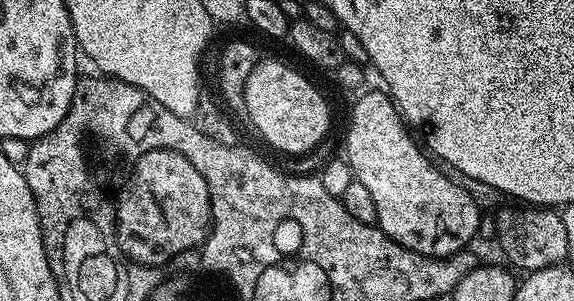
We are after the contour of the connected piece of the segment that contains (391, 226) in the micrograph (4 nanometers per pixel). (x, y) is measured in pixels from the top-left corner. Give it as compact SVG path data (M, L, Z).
M366 89L357 96L358 99L354 103L354 108L350 111L350 124L346 127L346 152L344 158L349 163L354 178L360 181L360 185L366 186L368 193L372 193L372 202L376 204L376 217L378 218L377 226L381 227L382 232L387 235L389 239L394 239L401 247L406 247L410 251L418 251L422 255L429 255L431 257L445 257L448 255L455 255L457 251L463 250L474 239L474 234L478 231L478 211L480 205L475 201L467 191L465 191L460 184L453 178L449 179L444 172L441 171L441 166L433 167L430 164L431 156L413 139L411 128L408 126L405 119L402 118L402 113L398 109L398 104L390 98L385 90L370 91Z

